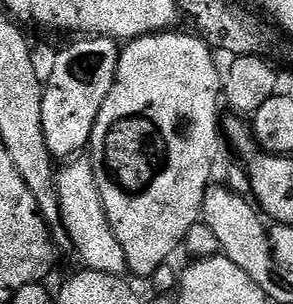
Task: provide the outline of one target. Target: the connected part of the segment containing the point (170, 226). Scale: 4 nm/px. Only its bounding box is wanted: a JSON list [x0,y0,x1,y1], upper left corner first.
[88,31,220,278]

